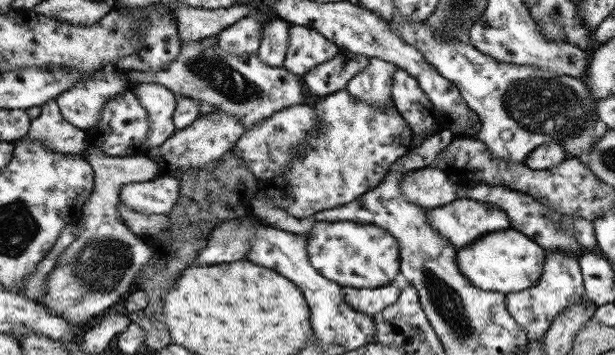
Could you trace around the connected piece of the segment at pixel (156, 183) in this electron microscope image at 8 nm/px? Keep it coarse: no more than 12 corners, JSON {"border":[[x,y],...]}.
{"border":[[168,175],[123,185],[120,201],[131,211],[169,214],[179,181]]}

